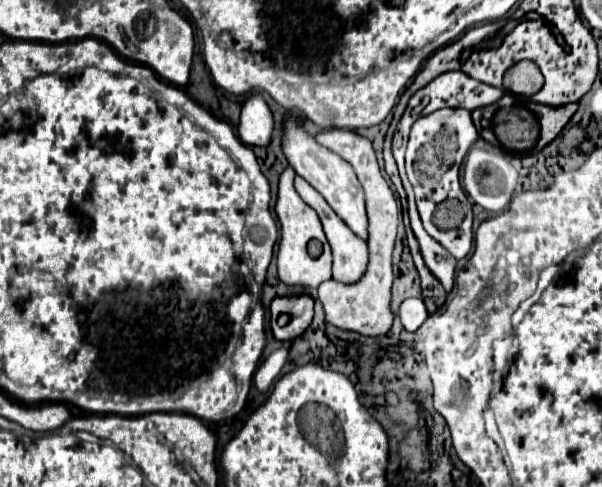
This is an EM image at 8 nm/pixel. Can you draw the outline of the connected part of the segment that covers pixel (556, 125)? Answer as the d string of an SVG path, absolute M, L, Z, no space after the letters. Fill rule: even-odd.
M565 104L565 106L541 106L539 112L539 124L541 124L541 138L537 142L537 148L545 148L549 142L555 140L555 136L565 128L565 124L575 114L577 104Z

